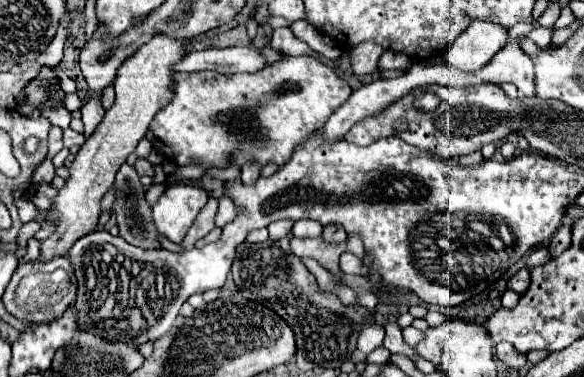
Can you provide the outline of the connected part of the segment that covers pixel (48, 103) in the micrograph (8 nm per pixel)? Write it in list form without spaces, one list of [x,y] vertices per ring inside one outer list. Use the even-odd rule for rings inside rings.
[[[42,67],[38,77],[32,79],[16,97],[16,103],[20,105],[36,105],[40,109],[40,115],[46,117],[52,125],[68,127],[70,125],[70,111],[64,107],[66,93],[60,89],[60,79],[56,77],[52,67]]]

